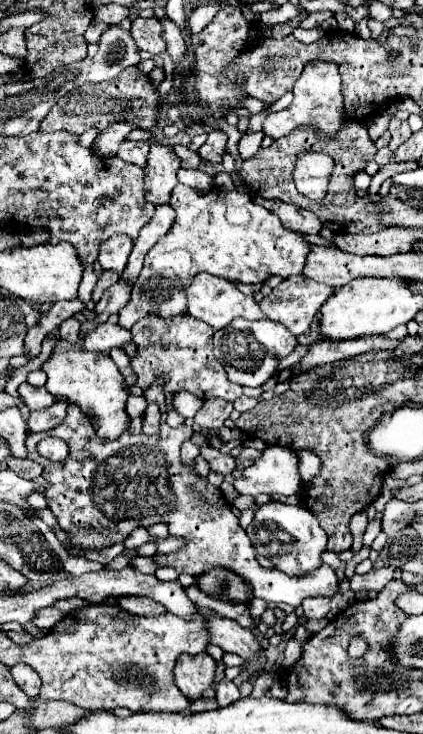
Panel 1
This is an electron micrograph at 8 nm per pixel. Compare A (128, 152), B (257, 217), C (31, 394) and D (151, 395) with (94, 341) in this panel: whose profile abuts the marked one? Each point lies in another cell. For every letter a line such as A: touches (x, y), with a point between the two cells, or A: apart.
A: apart
B: touches (123, 327)
C: apart
D: apart

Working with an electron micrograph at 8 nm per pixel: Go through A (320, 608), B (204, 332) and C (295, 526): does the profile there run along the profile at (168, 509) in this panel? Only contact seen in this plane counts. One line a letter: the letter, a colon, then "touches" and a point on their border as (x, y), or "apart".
A: touches (314, 596)
B: touches (171, 425)
C: touches (298, 574)

